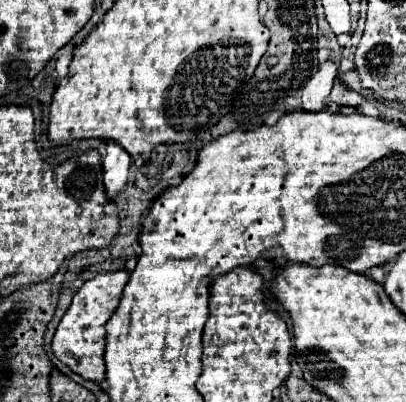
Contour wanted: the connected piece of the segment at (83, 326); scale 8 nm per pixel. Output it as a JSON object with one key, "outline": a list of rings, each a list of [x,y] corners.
{"outline":[[[114,271],[106,275],[96,275],[94,279],[86,281],[74,295],[72,305],[64,313],[62,321],[58,323],[56,335],[52,339],[54,355],[66,363],[76,375],[86,381],[102,383],[106,379],[106,365],[104,365],[104,347],[106,347],[106,323],[120,305],[122,289],[128,283],[128,271]]]}

